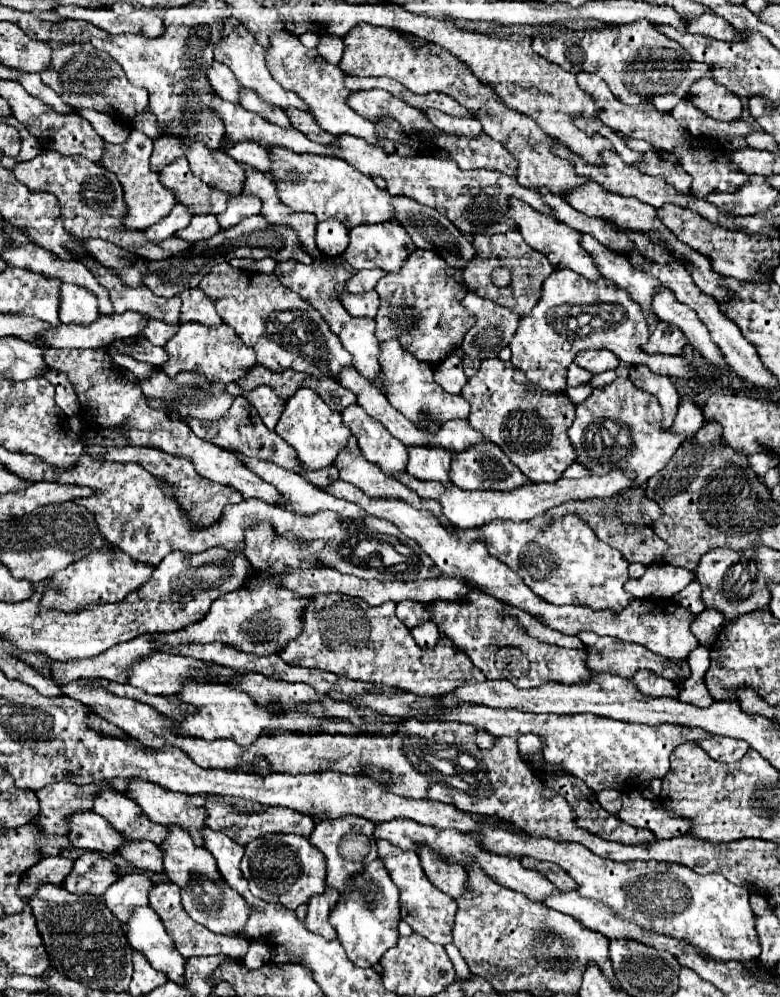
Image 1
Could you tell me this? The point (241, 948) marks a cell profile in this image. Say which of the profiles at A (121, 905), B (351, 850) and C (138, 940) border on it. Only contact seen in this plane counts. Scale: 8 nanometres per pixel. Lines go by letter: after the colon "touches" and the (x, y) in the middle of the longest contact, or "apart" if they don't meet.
A: touches (148, 894)
B: apart
C: touches (167, 932)

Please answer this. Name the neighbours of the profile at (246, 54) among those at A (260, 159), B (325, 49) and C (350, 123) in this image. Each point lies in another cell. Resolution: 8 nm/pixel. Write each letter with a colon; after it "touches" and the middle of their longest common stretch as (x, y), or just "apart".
A: apart
B: apart
C: touches (281, 85)

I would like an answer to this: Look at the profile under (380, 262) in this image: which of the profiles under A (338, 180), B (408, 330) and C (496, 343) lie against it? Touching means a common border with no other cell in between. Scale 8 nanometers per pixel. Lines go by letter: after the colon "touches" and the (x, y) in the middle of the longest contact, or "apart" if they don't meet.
A: touches (372, 223)
B: touches (402, 263)
C: apart

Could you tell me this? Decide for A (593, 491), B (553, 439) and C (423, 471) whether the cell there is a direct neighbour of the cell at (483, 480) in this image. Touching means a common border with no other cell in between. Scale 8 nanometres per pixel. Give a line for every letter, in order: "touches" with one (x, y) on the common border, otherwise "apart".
A: touches (491, 489)
B: touches (510, 459)
C: touches (449, 471)

